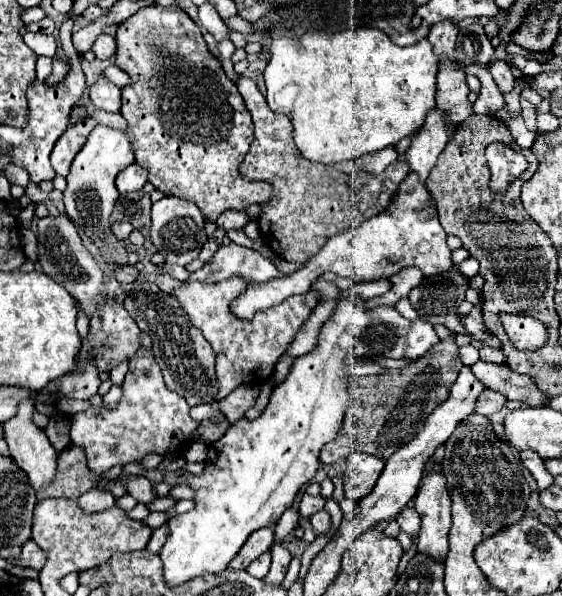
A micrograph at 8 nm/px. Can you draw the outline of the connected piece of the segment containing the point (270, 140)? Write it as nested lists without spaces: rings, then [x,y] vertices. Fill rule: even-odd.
[[[245,76],[237,78],[237,90],[253,116],[255,136],[251,148],[241,164],[241,174],[251,180],[267,180],[273,184],[273,198],[263,204],[259,218],[259,232],[263,242],[287,262],[305,264],[327,242],[327,238],[341,234],[347,228],[361,226],[365,220],[387,210],[397,186],[409,174],[407,162],[393,162],[381,176],[359,172],[349,176],[335,166],[309,162],[293,142],[293,126],[287,116],[269,110],[257,82]]]

